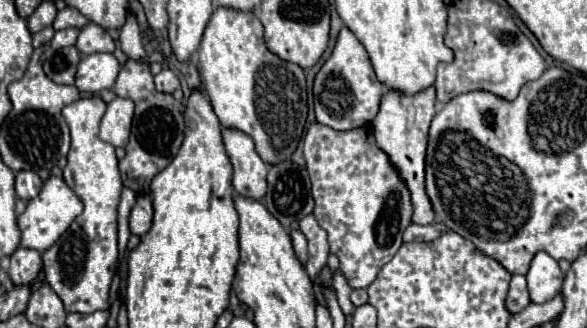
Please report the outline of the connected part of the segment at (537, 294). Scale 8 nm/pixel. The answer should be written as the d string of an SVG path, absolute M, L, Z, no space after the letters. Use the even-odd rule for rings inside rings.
M539 252L539 254L535 254L529 274L525 278L527 278L531 302L543 304L543 302L553 300L561 292L565 274L561 272L557 260L553 260L545 252Z

